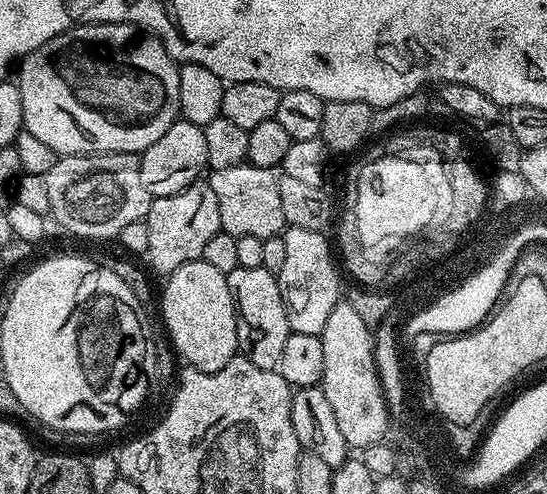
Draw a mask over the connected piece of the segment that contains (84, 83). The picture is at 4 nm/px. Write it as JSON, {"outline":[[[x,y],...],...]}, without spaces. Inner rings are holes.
{"outline":[[[77,24],[67,32],[56,34],[56,38],[44,42],[44,46],[23,56],[20,67],[22,69],[19,70],[18,76],[16,75],[16,83],[20,90],[20,98],[24,102],[25,131],[36,134],[36,138],[40,138],[40,142],[44,142],[44,146],[48,146],[54,153],[62,156],[81,156],[99,152],[140,154],[145,148],[152,146],[152,142],[156,142],[156,138],[160,138],[160,134],[164,134],[164,130],[168,130],[168,126],[172,126],[172,122],[179,115],[179,65],[170,57],[168,50],[157,36],[139,28],[137,24]]]}

